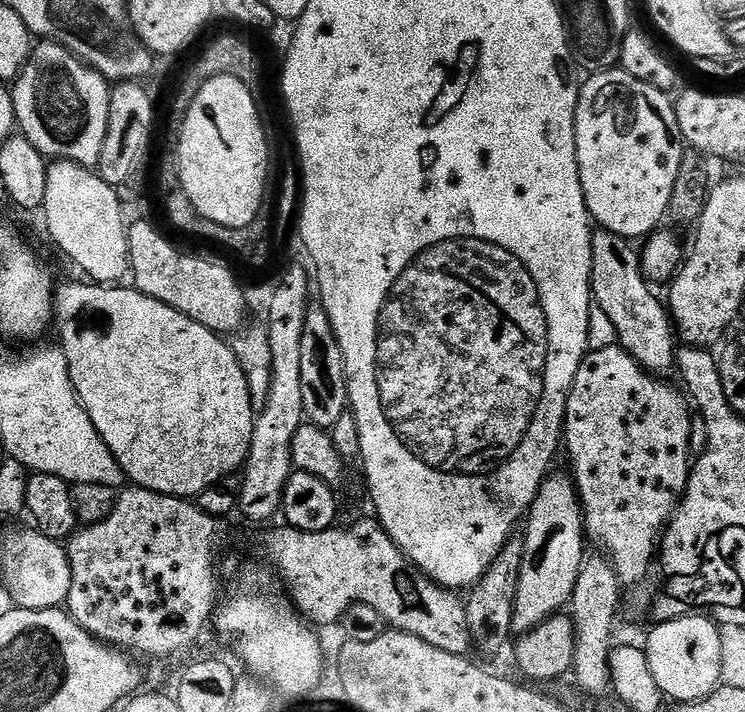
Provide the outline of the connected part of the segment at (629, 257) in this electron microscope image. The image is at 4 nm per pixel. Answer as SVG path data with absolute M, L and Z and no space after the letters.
M603 230L592 234L592 298L595 307L606 313L616 331L619 347L625 348L639 364L653 374L666 374L675 367L675 355L678 340L674 335L674 325L665 301L655 296L653 285L644 277L644 268L640 264L640 252L625 238L613 232Z

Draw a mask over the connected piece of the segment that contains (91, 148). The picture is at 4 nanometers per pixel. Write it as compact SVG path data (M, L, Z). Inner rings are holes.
M41 39L33 47L22 74L11 85L12 101L16 111L19 131L46 158L69 160L84 168L95 169L102 158L102 144L106 142L106 126L110 122L109 81L95 72L89 64L83 64L70 50L53 40Z

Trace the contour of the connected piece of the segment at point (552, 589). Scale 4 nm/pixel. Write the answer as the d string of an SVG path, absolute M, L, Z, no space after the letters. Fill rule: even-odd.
M552 474L542 482L528 509L527 524L528 533L522 536L524 553L513 606L512 631L516 634L534 630L542 622L557 615L563 609L560 608L563 604L565 607L571 601L580 567L584 564L584 509L580 507L580 495L576 493L576 481L571 475Z

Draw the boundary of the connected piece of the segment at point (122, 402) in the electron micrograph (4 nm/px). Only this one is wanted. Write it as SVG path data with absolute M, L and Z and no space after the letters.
M72 280L69 284L64 284L61 288L59 285L55 289L54 320L57 325L60 323L58 344L64 349L66 362L70 366L70 382L74 382L76 393L86 410L86 414L90 414L90 422L94 422L94 430L98 430L102 442L106 442L106 446L114 454L114 458L120 464L120 469L124 471L125 477L133 485L149 488L158 494L196 498L210 486L239 473L248 462L258 412L252 407L250 386L246 382L246 374L242 374L242 366L238 366L238 358L232 352L231 343L224 341L223 344L220 341L223 339L217 333L211 332L198 322L194 322L194 318L186 318L186 314L166 306L166 302L158 302L154 298L142 294L134 286L120 288L124 286L80 280Z

